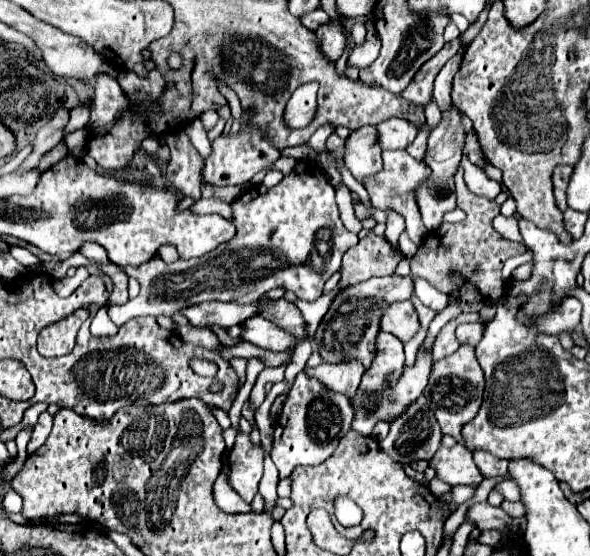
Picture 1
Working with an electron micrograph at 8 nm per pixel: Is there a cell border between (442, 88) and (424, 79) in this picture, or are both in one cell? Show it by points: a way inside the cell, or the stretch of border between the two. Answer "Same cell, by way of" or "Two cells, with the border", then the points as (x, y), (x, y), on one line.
Two cells, with the border (433, 99), (433, 88), (437, 74), (455, 54), (459, 53)

